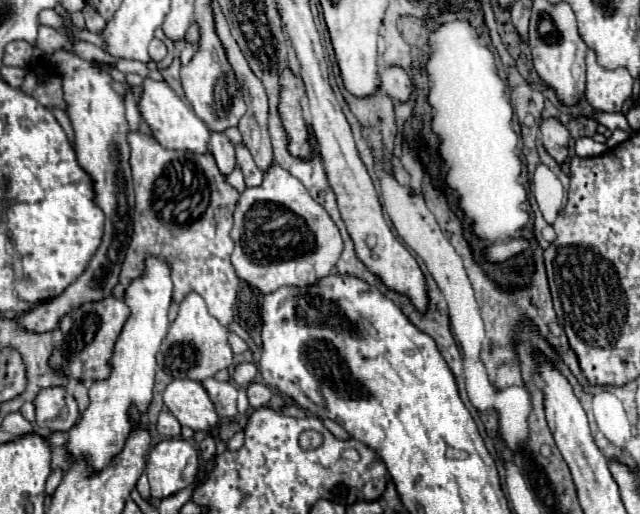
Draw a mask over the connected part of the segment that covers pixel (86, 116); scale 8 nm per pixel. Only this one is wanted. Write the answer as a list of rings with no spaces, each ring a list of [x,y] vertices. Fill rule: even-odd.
[[[56,51],[52,55],[54,71],[62,79],[64,89],[64,101],[66,101],[66,115],[74,129],[74,149],[78,163],[84,171],[88,171],[94,179],[96,189],[96,205],[106,215],[106,229],[102,245],[98,247],[96,255],[88,263],[86,271],[74,285],[70,285],[60,297],[42,303],[34,307],[30,313],[26,313],[20,321],[30,331],[52,331],[58,327],[60,317],[82,303],[104,299],[114,291],[118,285],[118,275],[122,261],[126,257],[126,249],[132,237],[132,215],[134,215],[134,189],[132,189],[132,177],[130,177],[130,147],[126,141],[128,135],[128,121],[124,117],[126,107],[124,99],[118,91],[112,87],[112,75],[110,69],[114,69],[114,63],[104,61],[86,61],[76,55],[66,55],[66,51]]]

